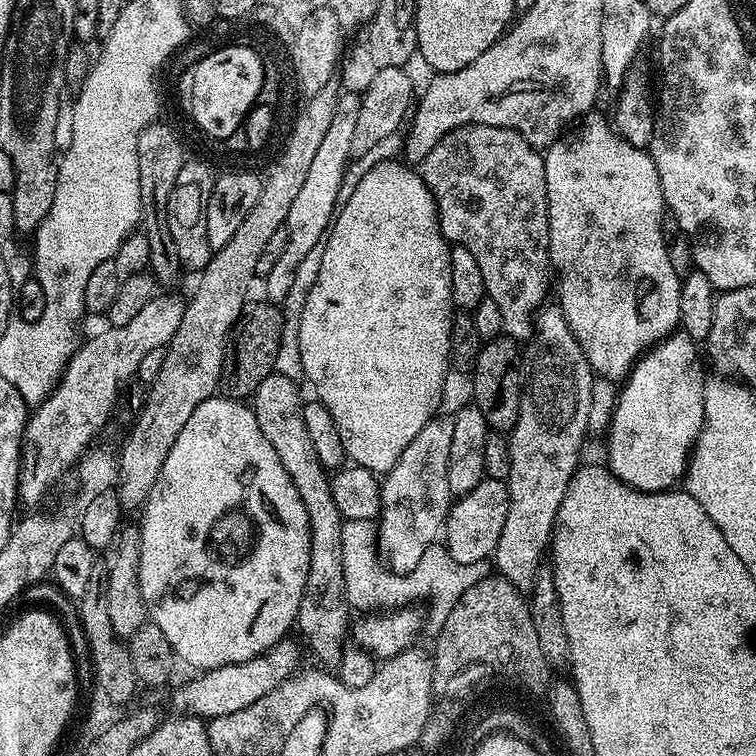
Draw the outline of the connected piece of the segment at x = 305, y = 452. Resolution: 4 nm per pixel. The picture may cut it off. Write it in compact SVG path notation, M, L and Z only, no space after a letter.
M273 371L251 396L250 407L258 418L262 434L266 434L266 442L270 442L278 458L282 458L282 466L286 466L286 474L290 474L290 482L294 482L298 498L302 498L302 506L306 506L306 518L310 518L310 570L306 574L306 590L296 615L298 632L300 628L309 646L325 660L325 665L335 665L346 647L344 635L350 632L350 605L342 570L342 526L345 518L334 504L329 469L318 462L318 453L306 430L305 401L300 400L298 385L295 379Z

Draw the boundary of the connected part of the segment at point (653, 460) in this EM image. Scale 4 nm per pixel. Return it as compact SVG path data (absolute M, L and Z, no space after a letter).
M623 388L619 389L612 421L606 431L606 467L637 492L667 492L681 483L688 458L704 425L704 388Z

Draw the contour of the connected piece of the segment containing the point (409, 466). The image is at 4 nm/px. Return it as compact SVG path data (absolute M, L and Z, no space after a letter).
M433 416L410 446L402 450L398 462L383 477L380 486L380 514L376 543L383 563L393 572L406 573L422 562L422 554L437 543L445 527L448 509L454 503L446 470L450 467L450 442L454 435L452 416Z

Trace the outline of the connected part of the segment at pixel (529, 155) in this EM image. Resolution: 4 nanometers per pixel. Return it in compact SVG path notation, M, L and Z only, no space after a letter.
M467 124L458 130L450 130L446 138L426 154L424 163L419 165L418 171L423 176L426 186L432 191L432 196L436 199L436 217L440 220L440 229L449 245L461 244L474 254L478 262L478 267L482 270L482 279L486 282L487 299L492 300L498 306L498 311L502 314L504 323L503 335L511 336L517 342L527 342L532 339L534 331L534 321L536 313L545 307L548 296L548 287L554 284L554 269L552 259L548 253L548 195L546 194L546 166L543 155L533 148L522 134L518 134L509 128L499 128L498 126L482 126L481 124Z

